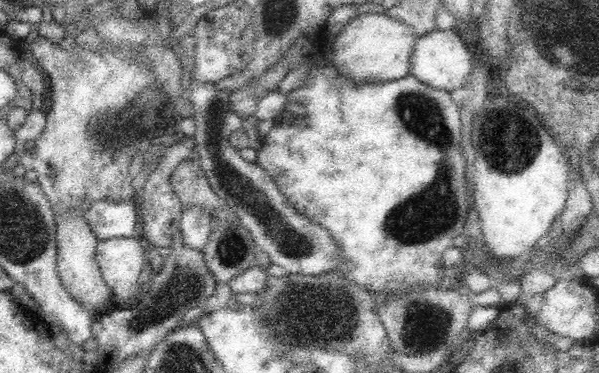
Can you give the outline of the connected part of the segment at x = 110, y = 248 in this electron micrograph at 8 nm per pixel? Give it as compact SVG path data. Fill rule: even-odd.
M136 236L111 237L96 246L96 261L113 296L127 300L138 292L137 277L147 262L139 241Z

